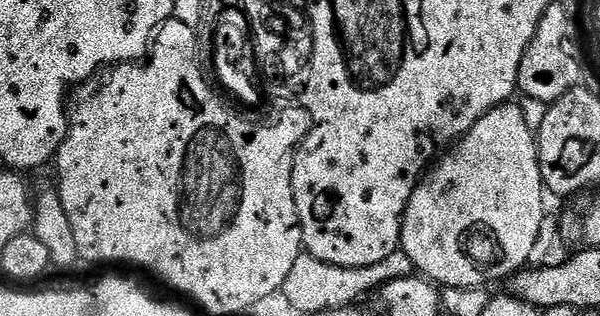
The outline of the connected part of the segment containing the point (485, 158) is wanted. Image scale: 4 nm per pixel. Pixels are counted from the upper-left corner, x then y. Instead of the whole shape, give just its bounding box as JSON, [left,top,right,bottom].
[400,104,545,288]

